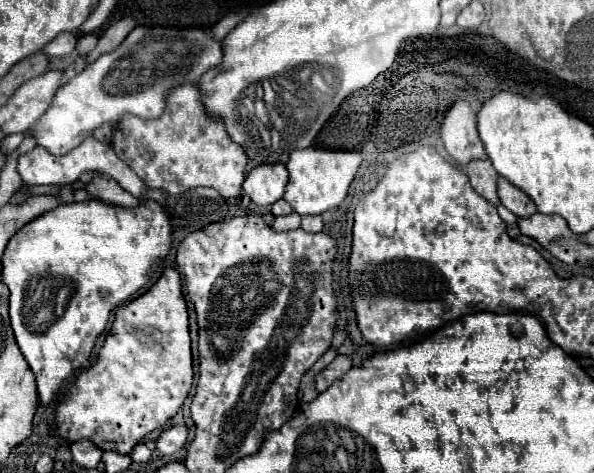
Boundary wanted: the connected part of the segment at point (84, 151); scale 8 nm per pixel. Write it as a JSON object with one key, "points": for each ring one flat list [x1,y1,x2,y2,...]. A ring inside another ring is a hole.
{"points":[[93,137,83,141,77,149,69,151,65,157,53,157,43,147,35,147,33,151,19,157,19,167,17,169,19,169,19,175,21,175,25,185,69,185,69,183,75,183,79,179,79,175,85,173,85,171,99,171,99,173,111,175,125,191,129,191,137,199,143,199,145,193,147,193,147,185,129,169,129,165,125,165,115,155,111,145,101,143,101,141,93,139]]}

